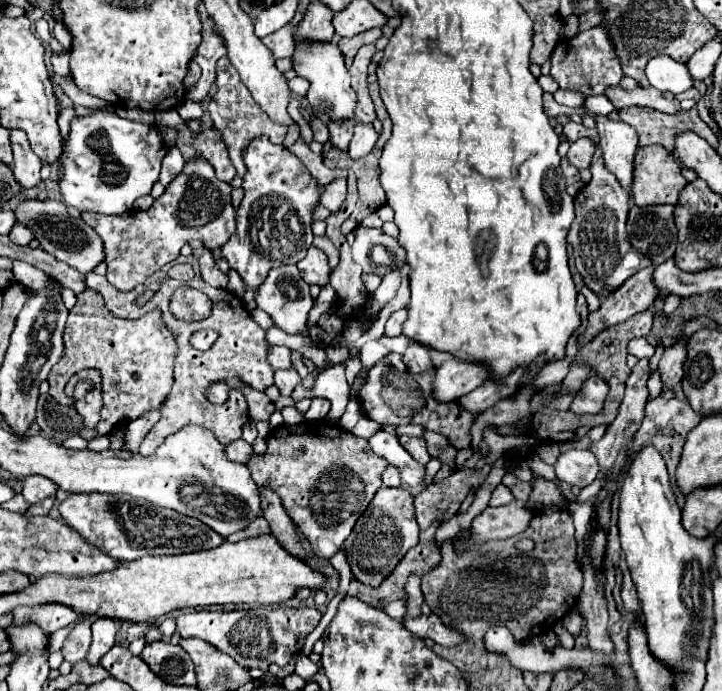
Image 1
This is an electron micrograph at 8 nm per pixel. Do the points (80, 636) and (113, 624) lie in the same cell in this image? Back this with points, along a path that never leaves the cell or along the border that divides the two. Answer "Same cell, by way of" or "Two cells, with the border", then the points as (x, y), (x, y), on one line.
Two cells, with the border (86, 659), (92, 643), (91, 625), (93, 617)

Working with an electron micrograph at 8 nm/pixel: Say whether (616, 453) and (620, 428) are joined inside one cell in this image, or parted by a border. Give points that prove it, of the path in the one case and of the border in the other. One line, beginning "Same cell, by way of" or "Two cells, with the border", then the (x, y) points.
Same cell, by way of (615, 447)

